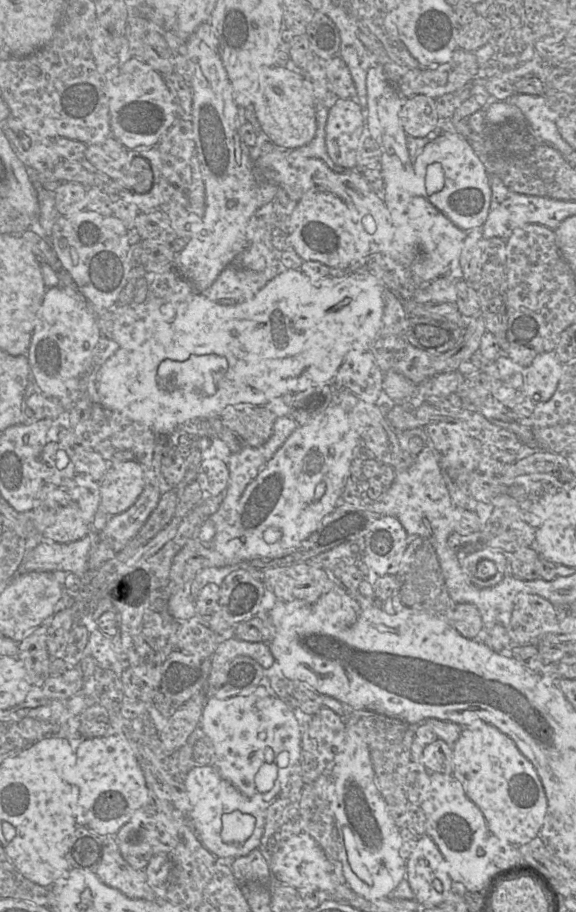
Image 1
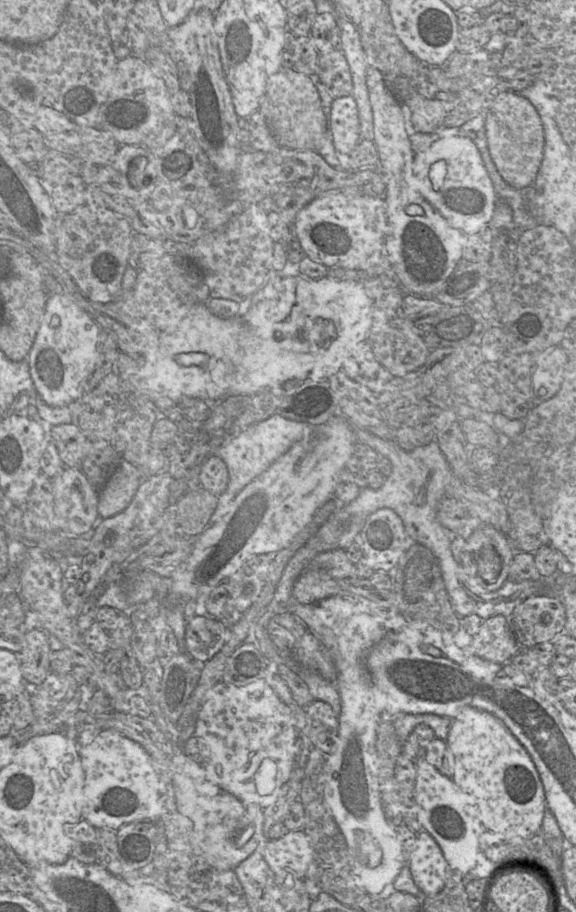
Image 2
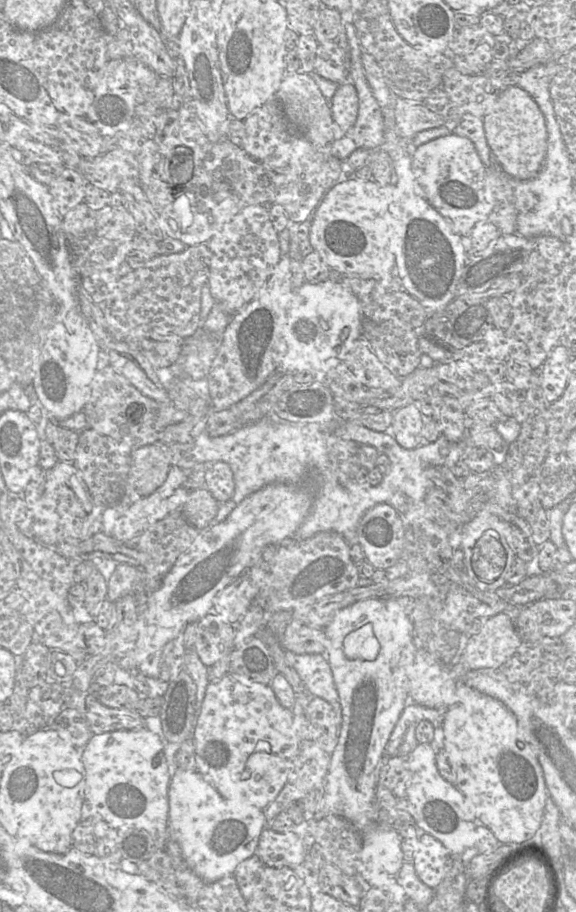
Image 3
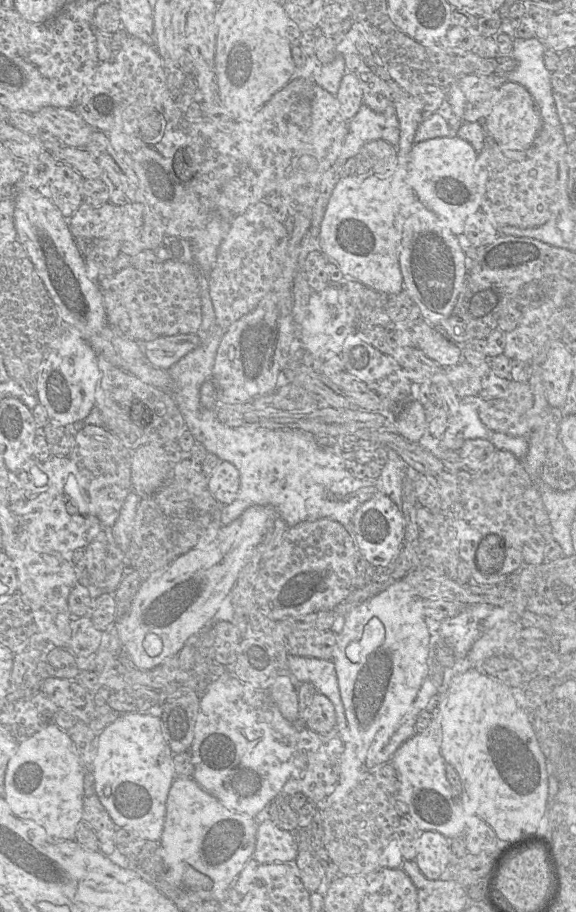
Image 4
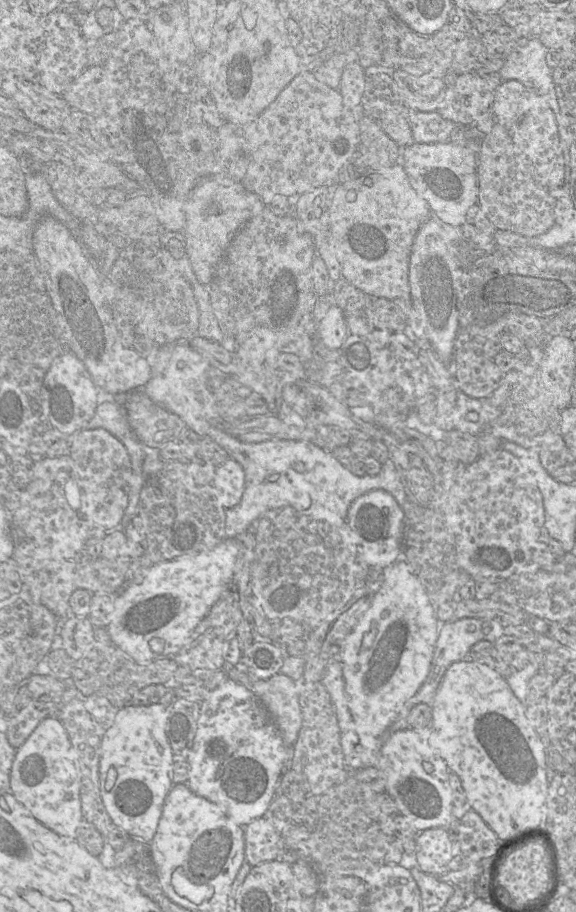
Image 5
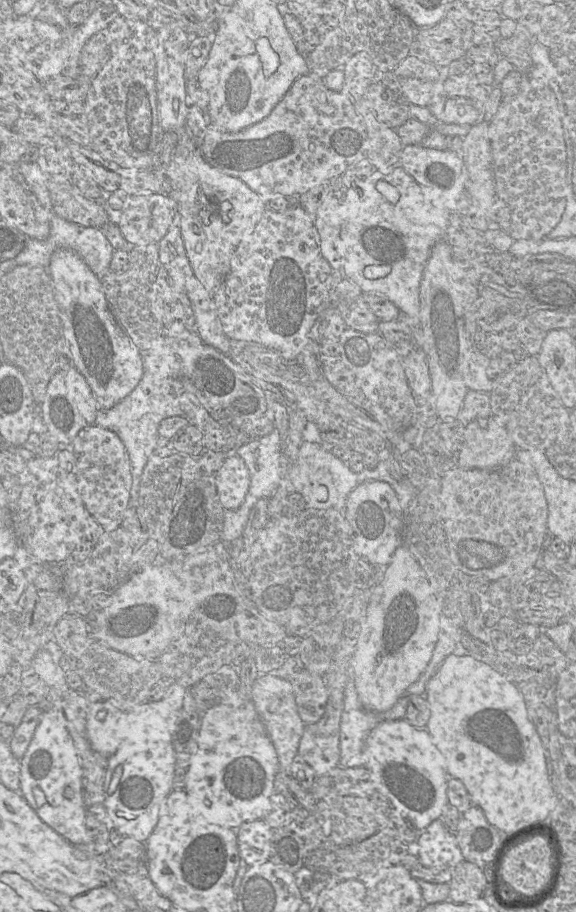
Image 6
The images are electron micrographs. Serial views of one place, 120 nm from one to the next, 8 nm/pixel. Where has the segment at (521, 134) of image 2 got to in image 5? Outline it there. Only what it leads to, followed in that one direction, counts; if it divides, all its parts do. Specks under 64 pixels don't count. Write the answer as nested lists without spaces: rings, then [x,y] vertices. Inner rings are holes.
[[[517,80],[502,81],[495,90],[492,113],[494,125],[502,124],[511,127],[518,122],[520,105],[524,104],[526,87]]]

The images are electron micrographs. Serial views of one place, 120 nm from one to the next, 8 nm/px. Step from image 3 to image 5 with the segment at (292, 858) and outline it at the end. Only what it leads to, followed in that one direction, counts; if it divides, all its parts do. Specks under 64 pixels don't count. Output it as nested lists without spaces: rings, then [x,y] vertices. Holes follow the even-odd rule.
[[[258,818],[244,828],[245,860],[252,867],[279,858],[281,833],[265,818]]]

